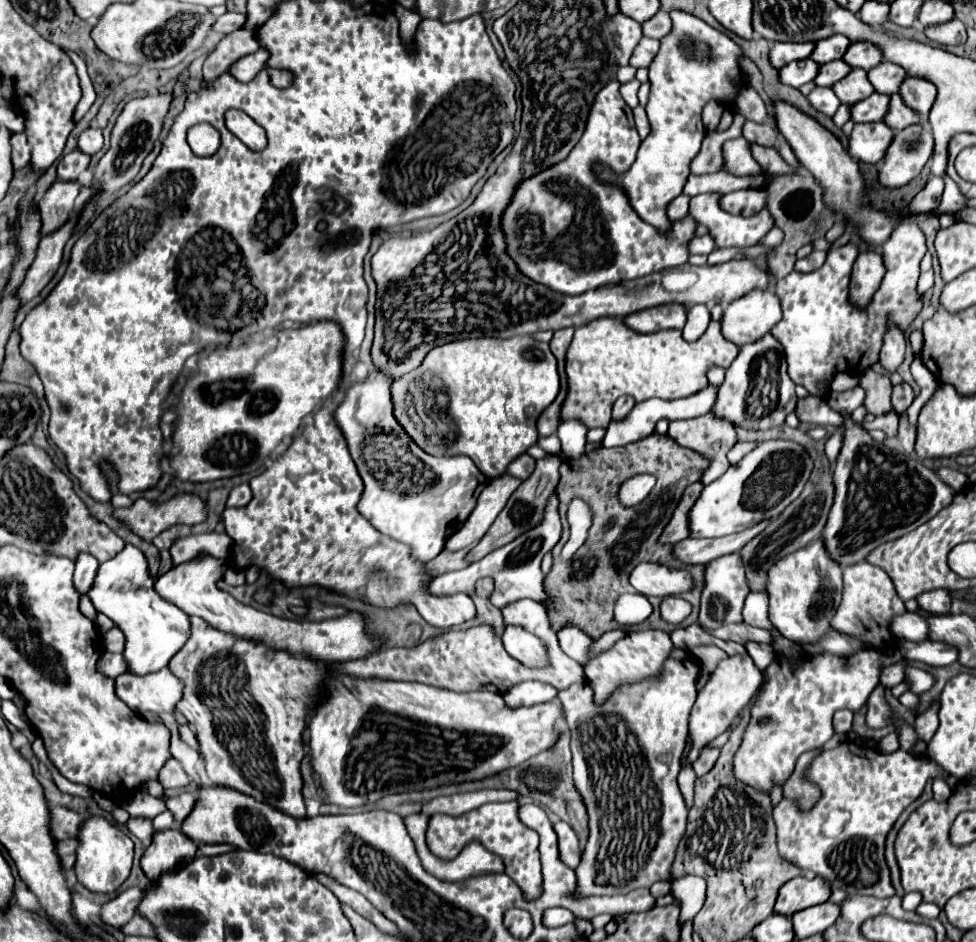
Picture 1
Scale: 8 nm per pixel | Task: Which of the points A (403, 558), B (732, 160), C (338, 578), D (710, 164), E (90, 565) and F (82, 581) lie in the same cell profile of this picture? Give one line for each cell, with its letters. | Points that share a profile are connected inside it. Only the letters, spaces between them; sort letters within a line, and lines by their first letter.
A C
B
D
E F

